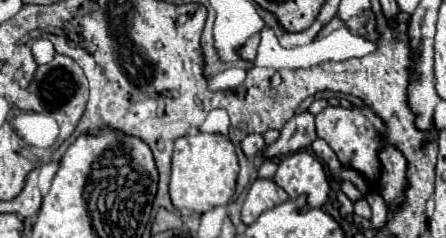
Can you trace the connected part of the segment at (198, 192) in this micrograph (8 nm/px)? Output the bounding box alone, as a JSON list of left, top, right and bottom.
[170,132,238,214]

